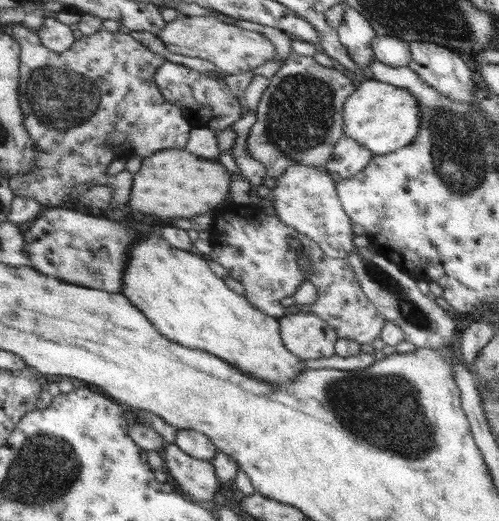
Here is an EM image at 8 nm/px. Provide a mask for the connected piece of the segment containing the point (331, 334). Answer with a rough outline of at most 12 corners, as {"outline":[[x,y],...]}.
{"outline":[[320,315],[279,320],[284,344],[303,360],[337,354],[339,336]]}

